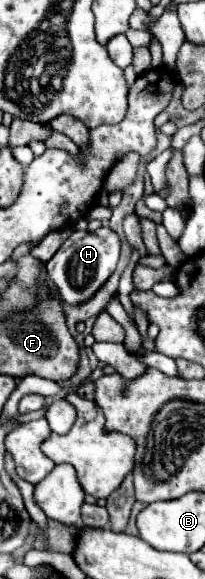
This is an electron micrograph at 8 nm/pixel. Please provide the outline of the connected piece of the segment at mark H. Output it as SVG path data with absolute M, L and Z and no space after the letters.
M98 228L96 232L74 230L70 238L60 246L60 250L46 262L46 270L52 282L60 288L62 298L68 304L80 304L88 300L114 272L120 258L120 238L110 228Z

